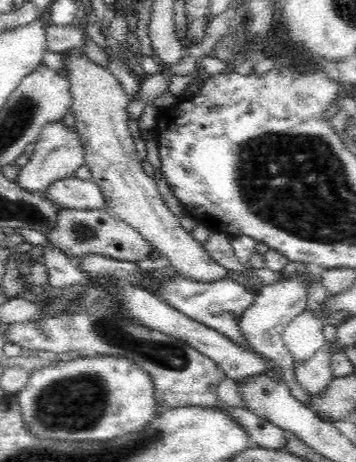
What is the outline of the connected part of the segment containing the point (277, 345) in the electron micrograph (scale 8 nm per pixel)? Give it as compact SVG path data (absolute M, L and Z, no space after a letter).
M305 274L286 276L274 284L264 285L254 297L254 302L242 313L239 320L239 332L255 352L268 357L280 367L280 378L288 385L292 396L309 407L311 395L302 388L294 374L294 359L290 350L286 348L282 332L295 316L307 309L307 284L309 278Z

